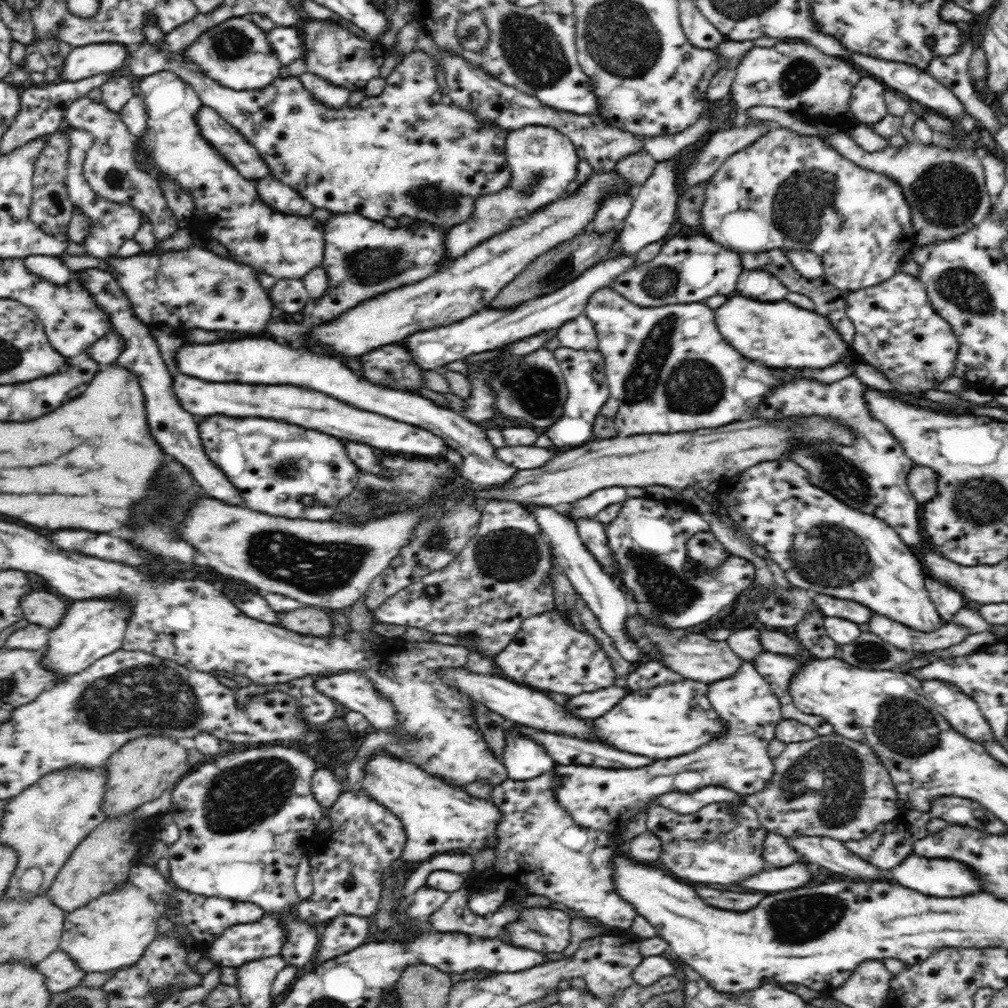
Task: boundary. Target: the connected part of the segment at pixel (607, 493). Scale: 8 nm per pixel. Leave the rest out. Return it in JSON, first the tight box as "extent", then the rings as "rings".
{"extent":[566,487,628,521],"rings":[[[624,487],[602,488],[587,498],[570,504],[566,514],[574,521],[584,517],[594,519],[603,508],[614,504],[623,504],[628,498]]]}

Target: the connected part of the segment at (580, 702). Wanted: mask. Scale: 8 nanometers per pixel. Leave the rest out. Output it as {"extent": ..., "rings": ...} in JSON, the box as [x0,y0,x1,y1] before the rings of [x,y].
{"extent":[563,685,631,720],"rings":[[[614,685],[594,692],[582,693],[570,698],[568,704],[564,704],[563,709],[572,716],[584,720],[594,720],[602,714],[606,714],[612,706],[616,706],[629,692],[631,690],[628,687],[623,688]]]}

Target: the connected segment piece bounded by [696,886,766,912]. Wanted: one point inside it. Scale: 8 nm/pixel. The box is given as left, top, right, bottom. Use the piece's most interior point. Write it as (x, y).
(731, 901)

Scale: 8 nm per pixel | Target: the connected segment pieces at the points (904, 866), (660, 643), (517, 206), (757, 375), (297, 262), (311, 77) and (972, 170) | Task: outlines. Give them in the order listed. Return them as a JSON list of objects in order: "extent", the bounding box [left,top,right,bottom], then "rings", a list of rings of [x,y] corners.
[{"extent":[890,854,982,898],"rings":[[[910,854],[898,866],[891,868],[890,873],[896,878],[895,882],[928,896],[952,898],[956,894],[972,894],[972,892],[982,890],[977,874],[971,868],[961,862],[946,858],[922,858],[922,856]]]},{"extent":[624,613,745,685],"rings":[[[637,613],[626,620],[624,629],[636,641],[636,645],[644,636],[649,636],[651,638],[649,645],[652,644],[657,652],[652,660],[658,660],[664,665],[668,665],[670,669],[684,675],[684,678],[688,680],[705,682],[707,685],[710,685],[711,683],[724,680],[724,678],[728,678],[732,674],[736,674],[738,668],[745,662],[744,659],[732,651],[727,641],[716,641],[706,638],[704,632],[702,634],[689,633],[681,638],[674,638],[670,633],[672,628],[666,628],[659,624],[650,624]]]},{"extent":[444,126,579,260],"rings":[[[524,126],[509,131],[505,142],[505,164],[511,181],[495,193],[476,197],[470,220],[448,229],[444,236],[446,259],[454,260],[484,240],[492,238],[526,220],[531,213],[562,197],[571,187],[579,158],[574,143],[559,130],[549,126]]]},{"extent":[584,287,858,436],"rings":[[[610,287],[599,288],[588,297],[584,314],[592,320],[598,333],[598,348],[605,361],[605,380],[609,394],[620,400],[618,412],[613,418],[620,436],[636,434],[678,434],[700,429],[719,428],[744,418],[752,418],[756,408],[764,402],[772,388],[790,382],[792,378],[810,378],[822,384],[832,384],[854,372],[858,358],[850,351],[834,366],[822,370],[778,370],[758,366],[744,358],[732,346],[724,342],[716,330],[714,312],[706,304],[672,304],[658,307],[641,307]]]},{"extent":[134,70,325,280],"rings":[[[161,70],[142,78],[139,96],[146,105],[146,132],[144,136],[134,142],[135,153],[144,151],[152,163],[152,167],[160,173],[157,180],[168,177],[180,183],[180,187],[188,190],[194,201],[194,214],[212,216],[212,230],[210,236],[218,239],[228,251],[232,259],[243,265],[248,265],[256,270],[268,273],[276,280],[281,278],[302,278],[312,269],[320,267],[323,261],[325,240],[322,224],[317,220],[303,218],[302,216],[288,216],[266,205],[256,189],[254,179],[244,178],[209,142],[200,134],[195,116],[197,110],[203,105],[200,97],[184,80],[180,79],[170,70]]]},{"extent":[299,72,350,108],"rings":[[[306,72],[299,77],[299,80],[314,100],[328,108],[342,108],[350,98],[350,91],[346,88],[336,86],[320,76]]]},{"extent":[746,106,995,246],"rings":[[[754,106],[746,110],[746,115],[754,120],[774,122],[779,126],[788,127],[804,136],[816,136],[856,166],[878,171],[894,179],[902,187],[902,193],[910,206],[915,244],[920,246],[933,246],[937,242],[959,237],[984,221],[994,205],[995,198],[989,194],[985,185],[983,169],[985,160],[980,160],[978,156],[975,156],[974,150],[970,147],[955,150],[946,146],[938,146],[936,141],[933,144],[907,141],[899,148],[888,145],[882,150],[868,152],[846,132],[822,135],[818,133],[815,126],[808,125],[780,109]]]}]

